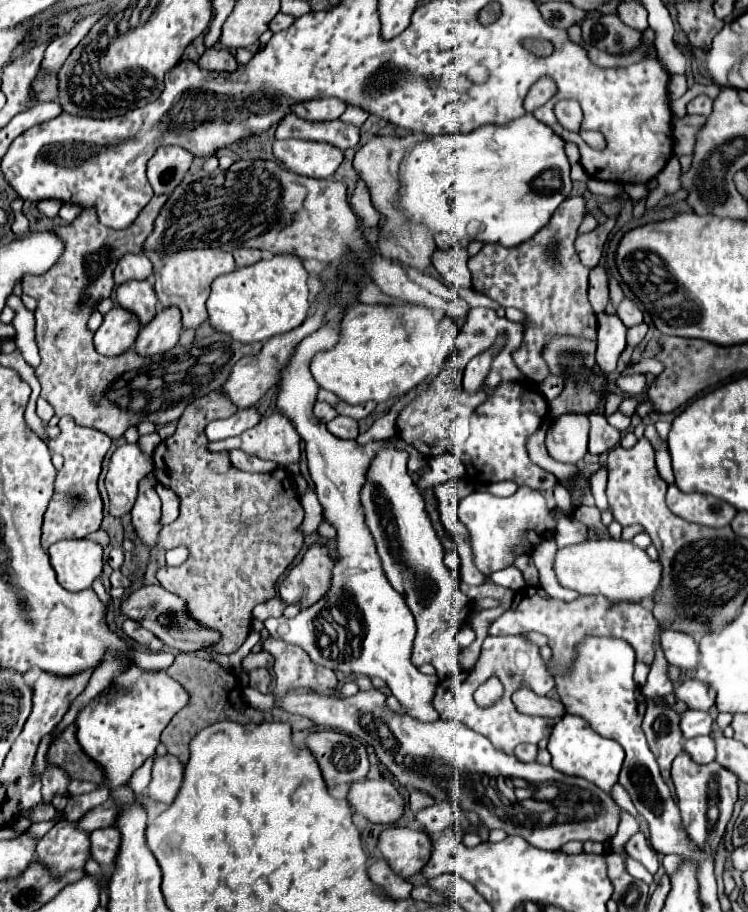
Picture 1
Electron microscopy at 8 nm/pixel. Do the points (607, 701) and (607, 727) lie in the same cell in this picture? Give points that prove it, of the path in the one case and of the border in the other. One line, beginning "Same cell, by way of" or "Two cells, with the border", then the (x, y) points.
Same cell, by way of (610, 714)

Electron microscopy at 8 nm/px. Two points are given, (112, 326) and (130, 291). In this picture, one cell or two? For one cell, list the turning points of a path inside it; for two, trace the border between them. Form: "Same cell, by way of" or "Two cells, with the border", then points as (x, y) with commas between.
Two cells, with the border (115, 304), (119, 305), (121, 308), (124, 308), (125, 310), (128, 310), (131, 314), (134, 314), (142, 327)

